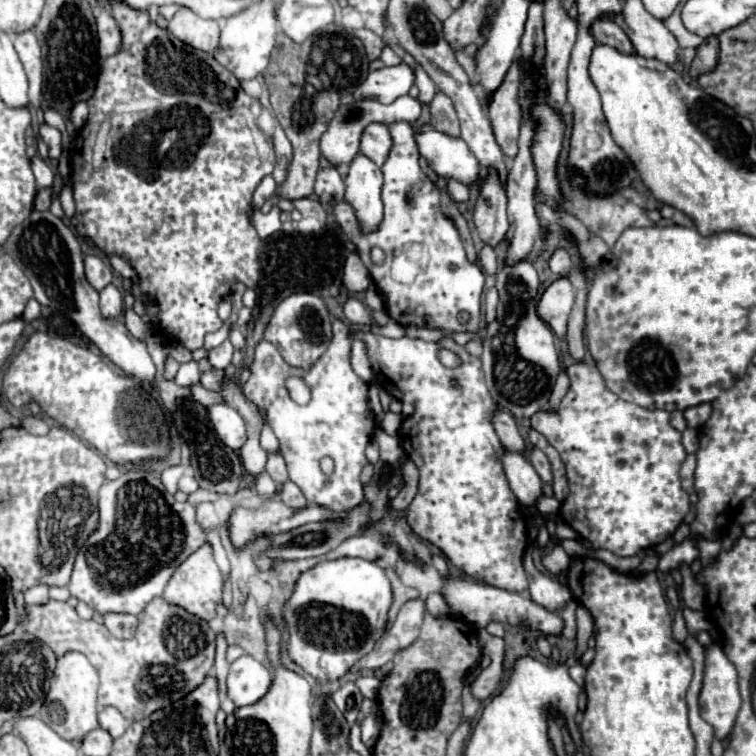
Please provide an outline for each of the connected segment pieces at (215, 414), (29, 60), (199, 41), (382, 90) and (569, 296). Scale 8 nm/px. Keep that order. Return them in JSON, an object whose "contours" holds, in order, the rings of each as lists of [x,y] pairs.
{"contours":[[[[214,405],[210,407],[210,421],[218,433],[218,437],[230,449],[238,451],[246,443],[246,423],[236,409],[230,405]]],[[[22,31],[14,35],[14,47],[28,75],[30,103],[34,107],[40,107],[42,103],[42,59],[40,59],[40,45],[38,45],[34,31]]],[[[180,7],[176,11],[176,15],[168,21],[168,31],[182,43],[206,53],[216,49],[220,37],[220,27],[216,21],[202,19],[188,7]]],[[[404,63],[378,71],[368,71],[368,77],[356,87],[354,99],[376,99],[382,103],[392,103],[400,95],[406,95],[412,83],[414,71]]],[[[568,279],[554,281],[538,303],[538,315],[546,321],[558,337],[566,335],[566,321],[574,303],[574,287]]]]}

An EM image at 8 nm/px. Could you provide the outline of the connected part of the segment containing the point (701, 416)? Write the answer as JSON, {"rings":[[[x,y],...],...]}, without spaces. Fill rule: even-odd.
{"rings":[[[702,403],[702,405],[696,405],[696,407],[688,407],[684,411],[684,417],[686,417],[688,427],[700,429],[708,421],[710,413],[712,413],[712,405],[710,403]]]}

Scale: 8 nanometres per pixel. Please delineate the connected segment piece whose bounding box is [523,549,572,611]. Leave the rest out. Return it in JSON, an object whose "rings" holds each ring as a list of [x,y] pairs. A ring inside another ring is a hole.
{"rings":[[[527,549],[523,558],[523,567],[528,577],[528,593],[532,601],[542,605],[548,611],[560,609],[568,599],[572,599],[570,589],[566,583],[560,583],[558,579],[544,575],[534,566],[532,555]]]}

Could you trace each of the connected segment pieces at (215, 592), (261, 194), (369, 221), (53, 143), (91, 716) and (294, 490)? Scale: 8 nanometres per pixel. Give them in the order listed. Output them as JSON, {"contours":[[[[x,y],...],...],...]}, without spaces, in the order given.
{"contours":[[[[204,543],[198,551],[194,551],[172,575],[164,589],[164,599],[172,605],[180,605],[188,609],[188,613],[210,621],[216,615],[216,605],[222,597],[222,575],[218,571],[218,565],[214,561],[214,551],[210,543]]],[[[266,175],[266,177],[262,179],[262,183],[260,183],[260,185],[256,187],[256,191],[254,191],[254,199],[252,199],[254,209],[260,209],[260,207],[264,205],[264,201],[274,195],[274,189],[276,189],[274,177],[272,177],[272,175]]],[[[358,155],[346,177],[346,203],[352,205],[362,233],[374,233],[384,217],[382,171],[368,157]]],[[[40,125],[38,129],[38,135],[42,137],[42,141],[50,147],[50,157],[52,159],[58,159],[60,153],[62,153],[62,147],[60,147],[60,137],[62,133],[56,129],[56,127],[50,127],[50,125]]],[[[66,653],[58,659],[58,665],[52,675],[50,693],[40,709],[40,719],[46,721],[62,739],[72,743],[82,743],[84,737],[98,729],[98,673],[92,669],[90,661],[82,653]]],[[[286,481],[280,485],[280,499],[286,505],[292,505],[292,509],[304,509],[304,505],[308,505],[304,493],[300,491],[300,487],[292,481]]]]}

